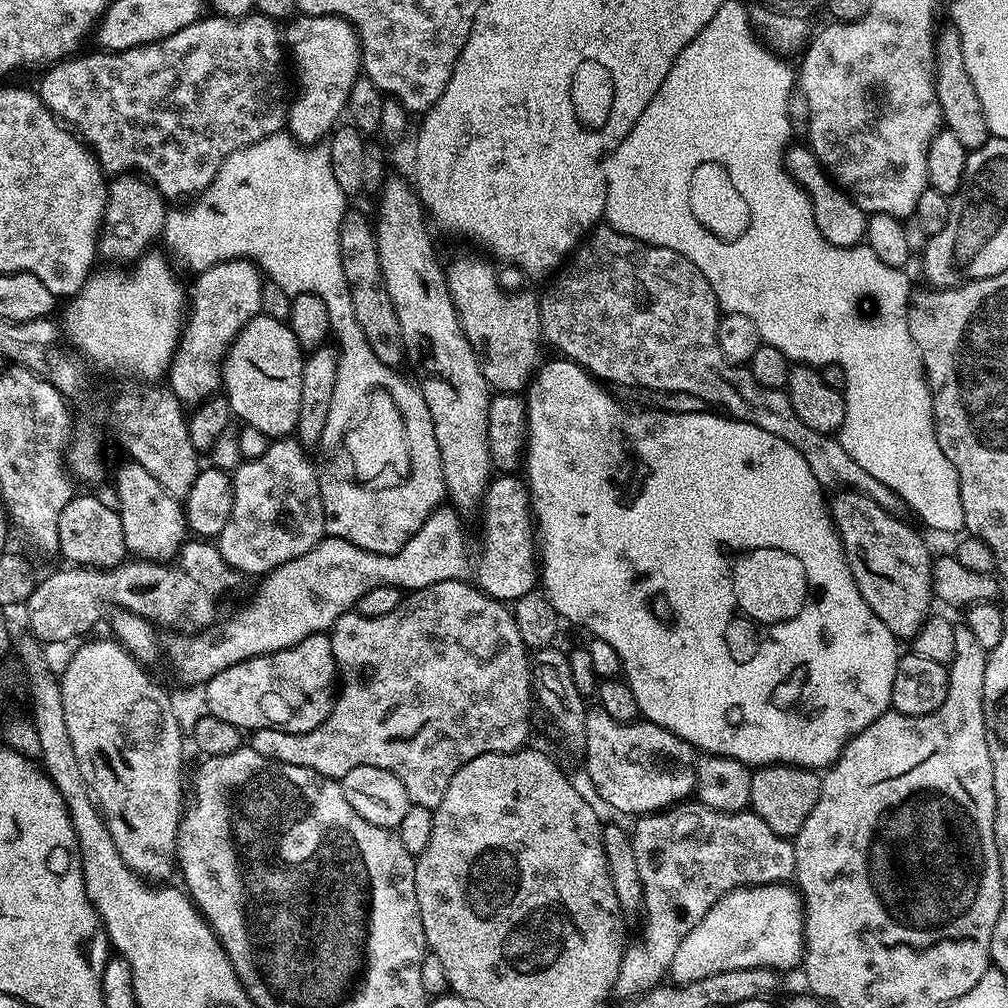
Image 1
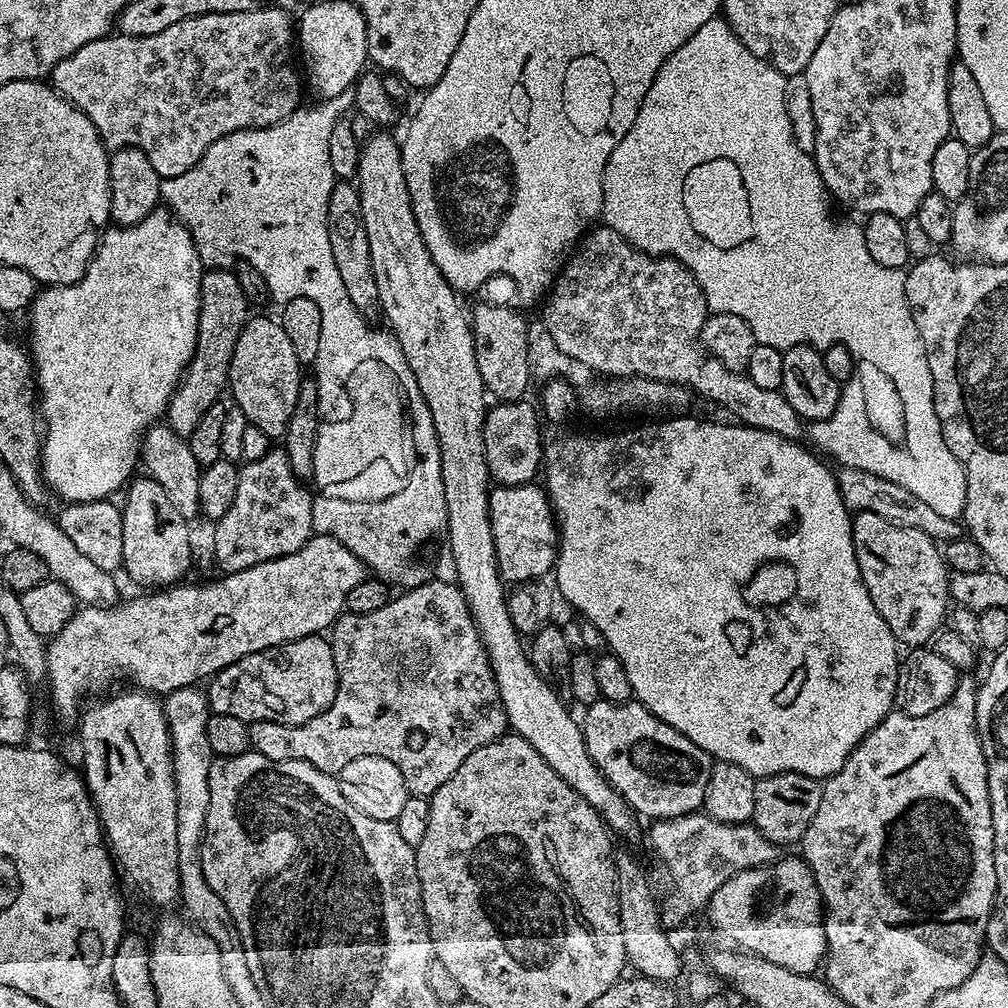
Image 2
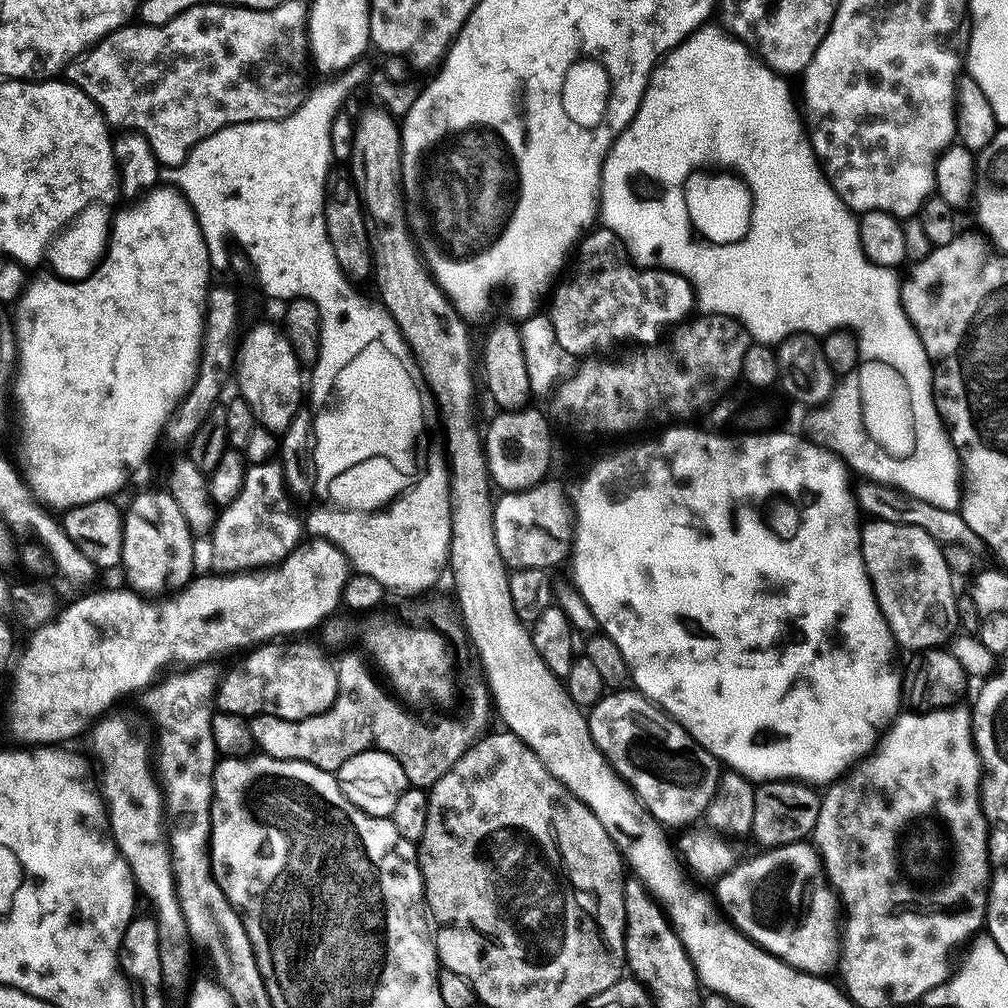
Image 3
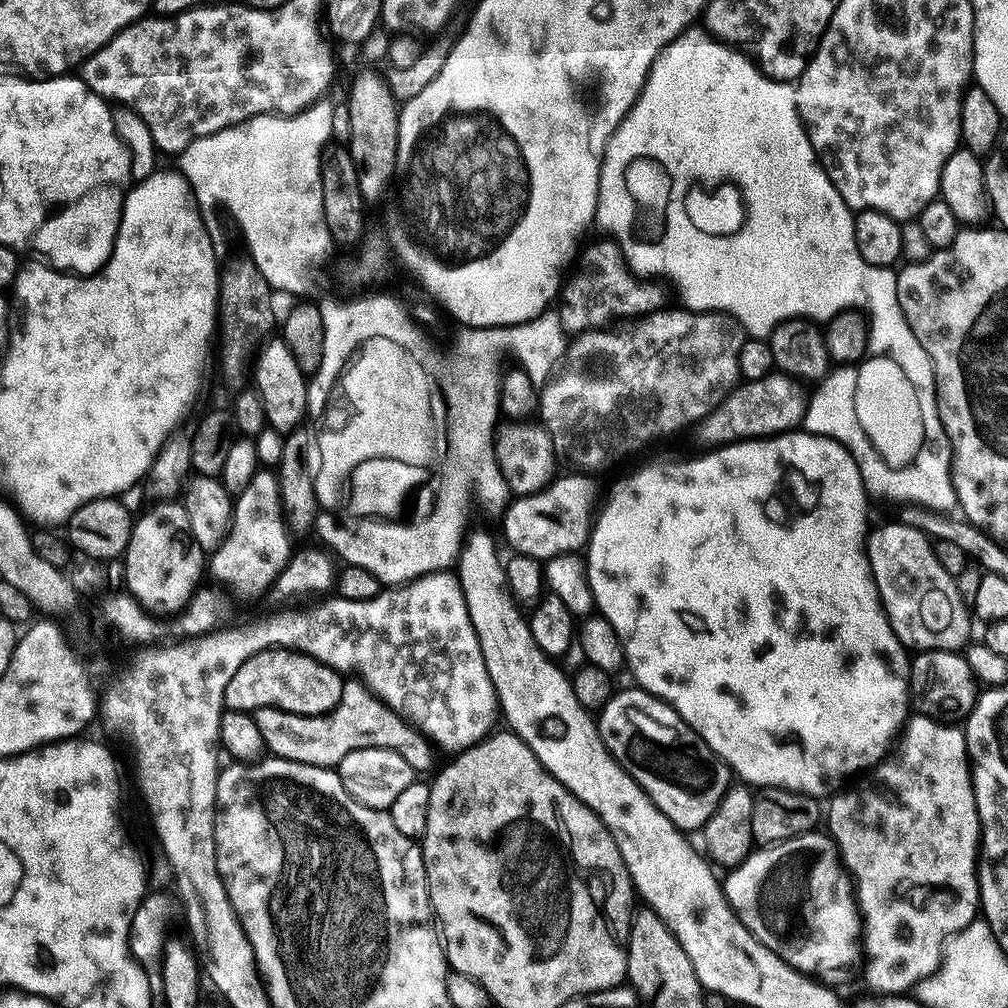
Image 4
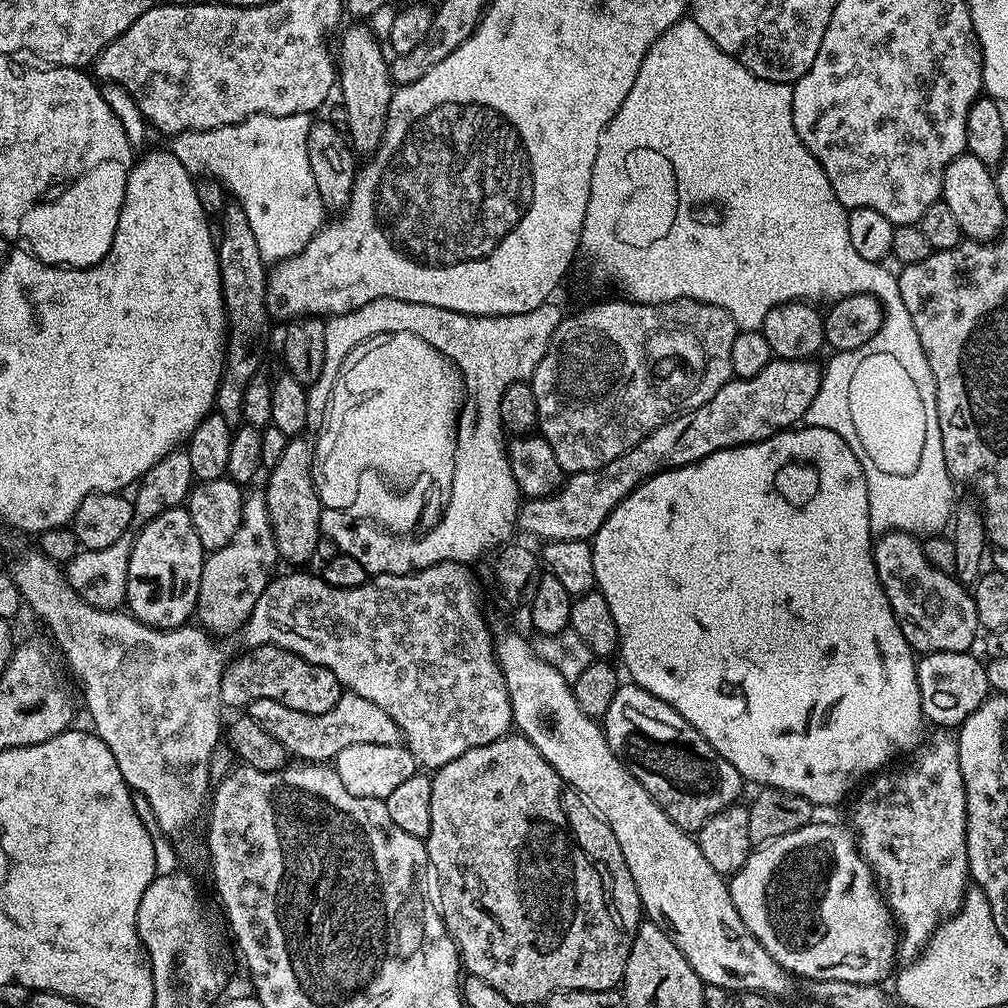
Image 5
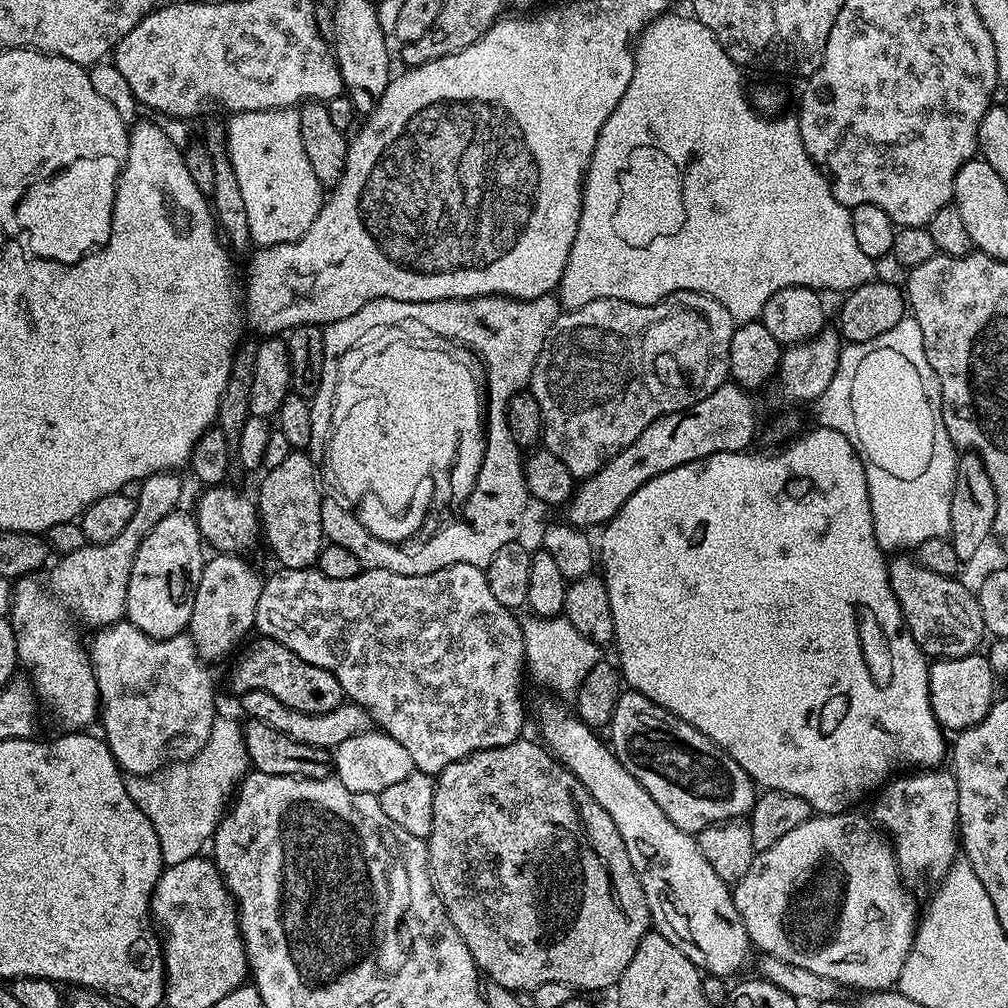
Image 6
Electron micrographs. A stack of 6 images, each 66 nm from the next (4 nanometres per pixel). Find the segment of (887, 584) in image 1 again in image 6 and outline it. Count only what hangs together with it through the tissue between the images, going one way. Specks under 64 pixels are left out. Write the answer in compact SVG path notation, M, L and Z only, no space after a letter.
M907 555L897 556L900 556L897 560L888 560L888 577L914 642L929 658L949 660L973 655L979 649L976 647L980 639L986 636L980 602L973 589L971 592L966 585L959 584L959 579L926 570L926 566L916 563L915 559L908 557L907 560L904 557Z

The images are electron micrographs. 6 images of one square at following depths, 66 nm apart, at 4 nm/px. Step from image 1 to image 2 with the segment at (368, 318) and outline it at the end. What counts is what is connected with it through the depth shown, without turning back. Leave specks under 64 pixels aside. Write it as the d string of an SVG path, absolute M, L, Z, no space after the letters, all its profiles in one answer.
M337 183L332 190L332 197L328 199L328 233L330 234L330 254L334 254L334 266L338 274L342 274L342 286L346 286L346 294L354 306L364 317L371 317L379 309L378 282L374 282L374 270L370 262L370 238L366 238L366 226L362 218L362 202L359 191L348 184Z

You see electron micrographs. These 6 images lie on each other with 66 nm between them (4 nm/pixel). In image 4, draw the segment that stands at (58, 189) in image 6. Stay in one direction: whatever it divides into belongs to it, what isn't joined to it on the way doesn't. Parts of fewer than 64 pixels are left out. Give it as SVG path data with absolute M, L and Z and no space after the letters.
M101 184L99 188L91 188L86 194L82 194L77 200L63 205L59 210L53 211L47 220L44 220L32 237L31 247L36 247L41 252L43 259L51 267L63 270L69 274L78 276L92 276L103 268L110 258L112 247L118 234L120 219L124 213L125 193L115 184Z

